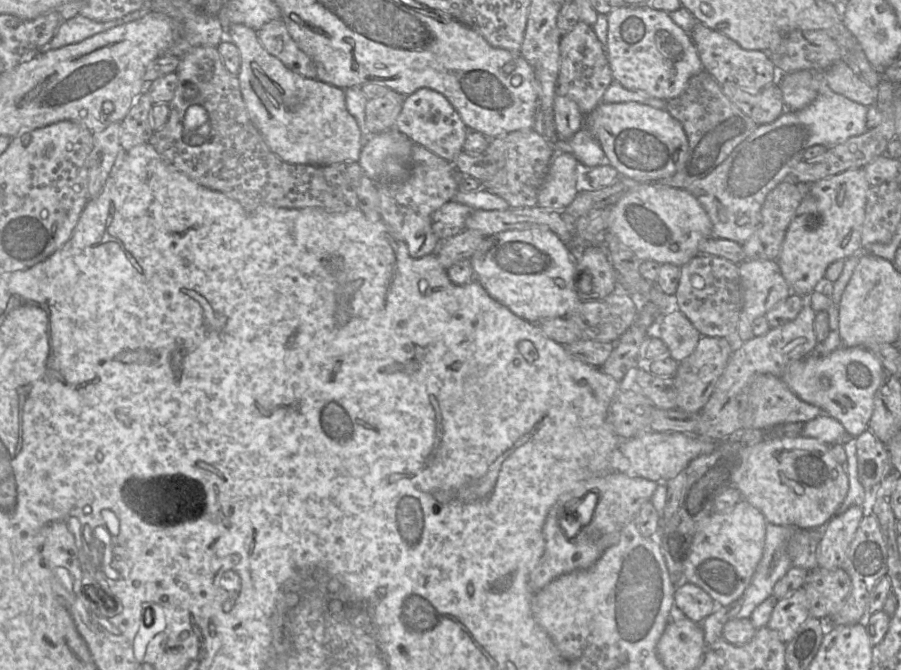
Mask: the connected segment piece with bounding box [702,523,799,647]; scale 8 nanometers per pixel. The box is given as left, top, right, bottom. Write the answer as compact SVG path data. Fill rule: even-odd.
M767 523L763 555L744 593L729 605L723 606L719 610L713 610L702 622L706 647L712 645L718 639L723 638L722 630L727 621L731 619L749 618L753 610L772 595L776 582L792 567L791 559L787 553L787 545L793 531L797 528L799 527Z

